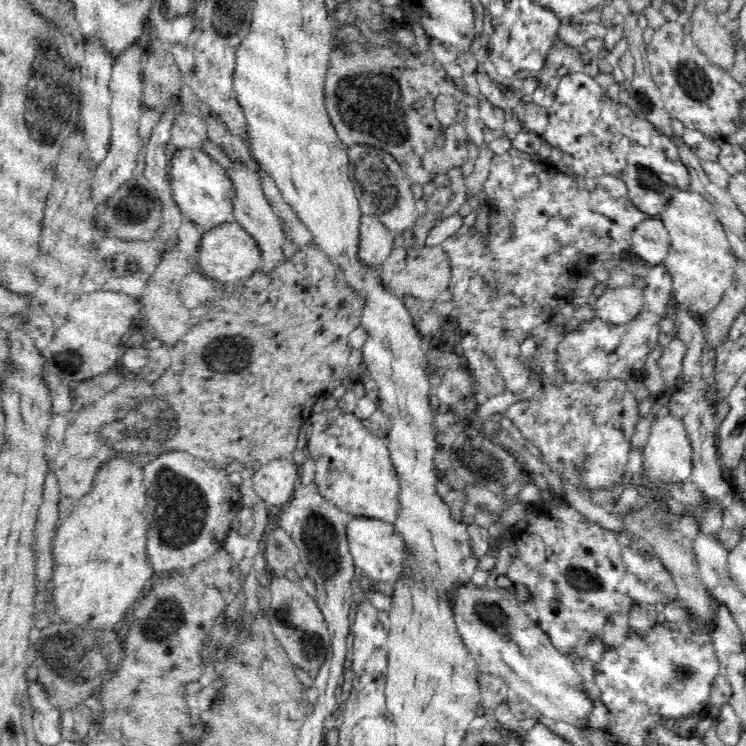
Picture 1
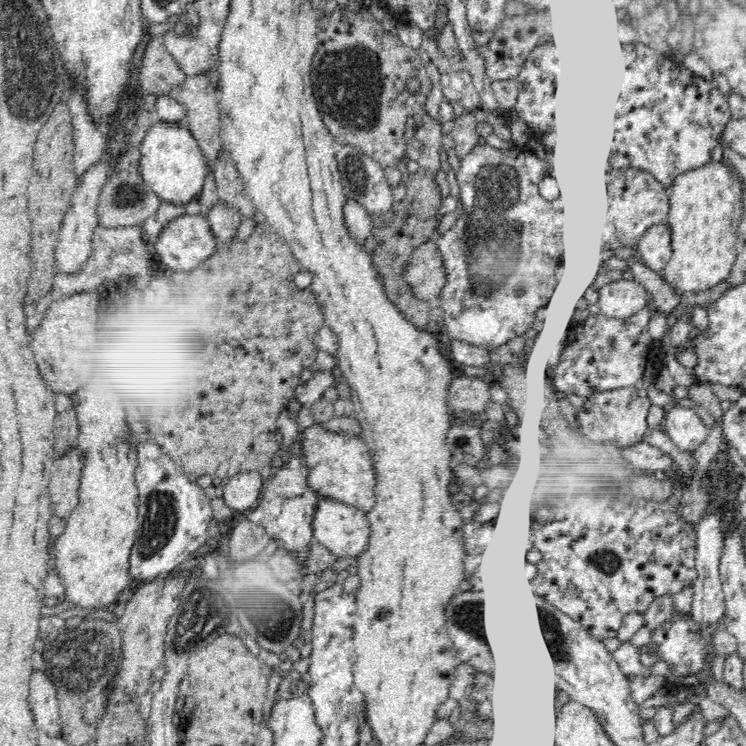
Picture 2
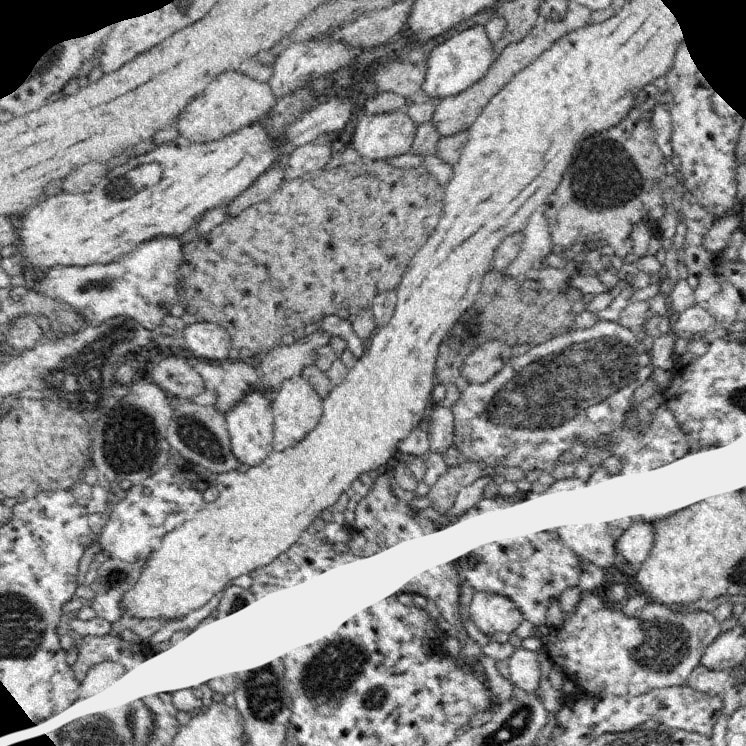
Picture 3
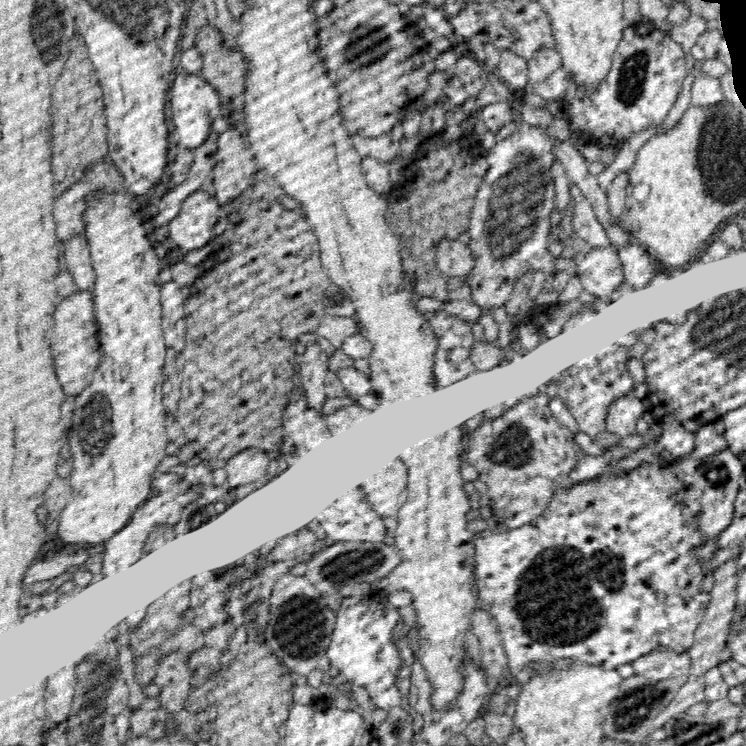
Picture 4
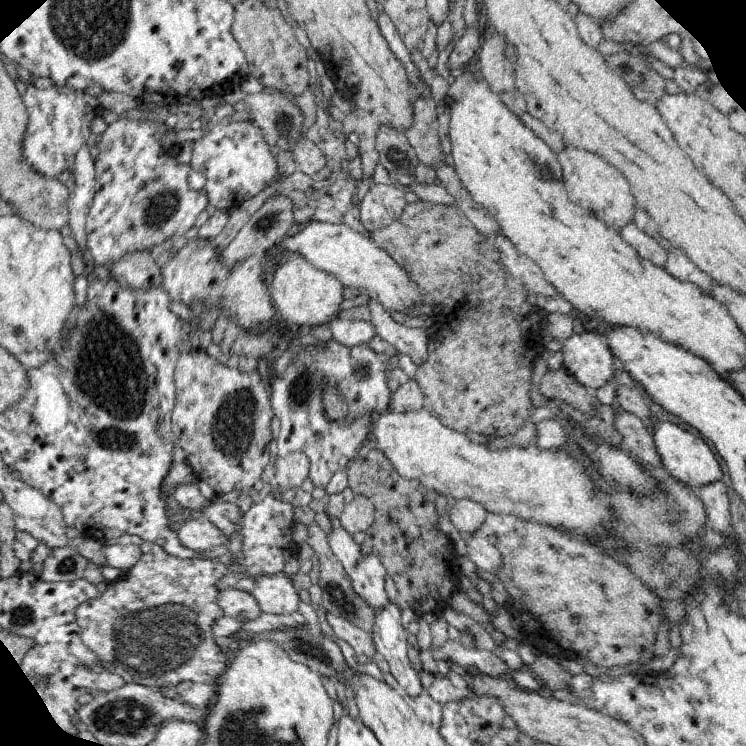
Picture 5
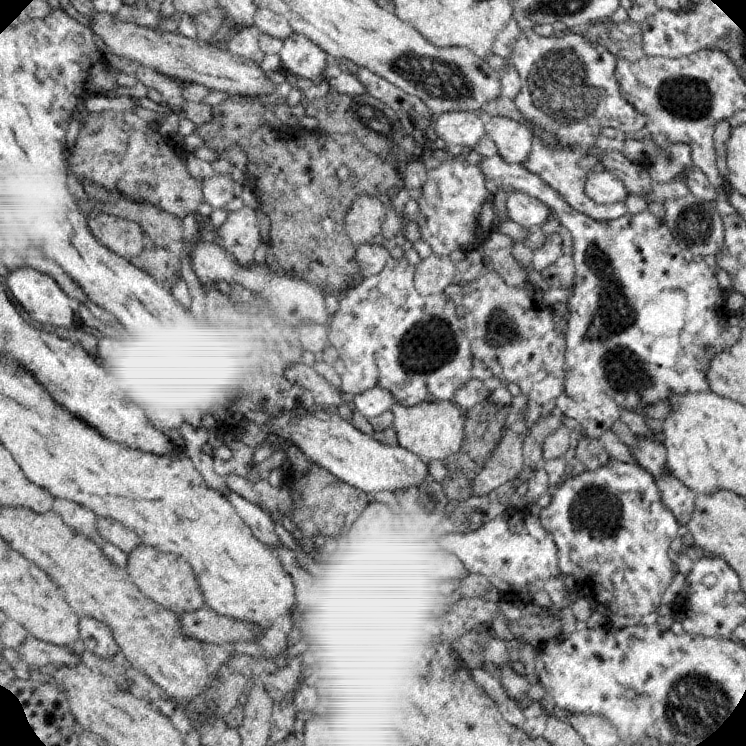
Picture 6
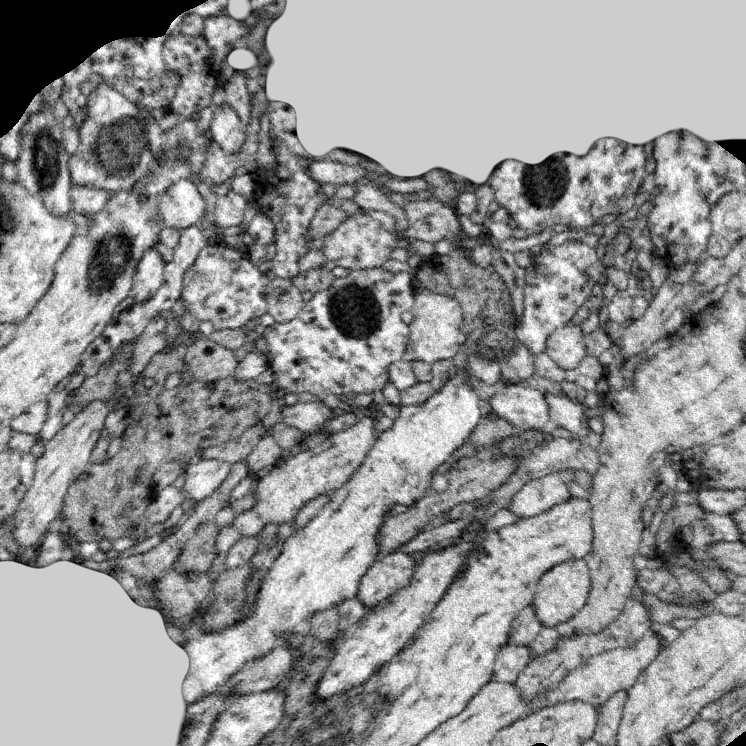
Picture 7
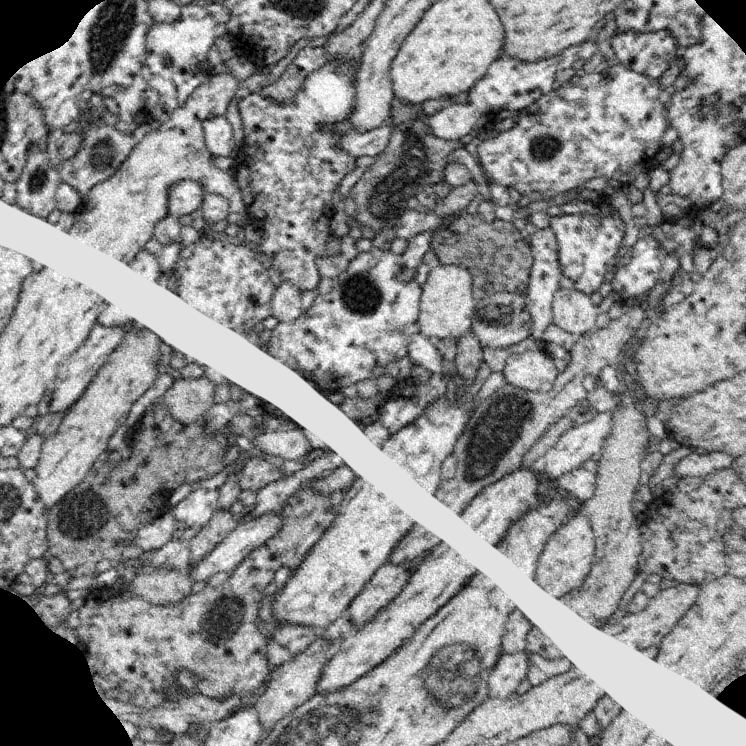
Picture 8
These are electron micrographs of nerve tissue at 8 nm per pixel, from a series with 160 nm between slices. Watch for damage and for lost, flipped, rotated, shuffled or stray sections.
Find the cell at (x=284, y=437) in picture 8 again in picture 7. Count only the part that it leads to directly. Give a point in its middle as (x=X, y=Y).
(x=306, y=416)

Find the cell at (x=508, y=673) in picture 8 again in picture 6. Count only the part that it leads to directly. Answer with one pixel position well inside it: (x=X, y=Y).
(x=77, y=516)

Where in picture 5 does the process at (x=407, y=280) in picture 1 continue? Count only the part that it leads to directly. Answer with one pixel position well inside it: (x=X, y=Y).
(x=358, y=515)

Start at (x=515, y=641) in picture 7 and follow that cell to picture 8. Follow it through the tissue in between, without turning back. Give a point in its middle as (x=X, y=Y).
(x=514, y=639)

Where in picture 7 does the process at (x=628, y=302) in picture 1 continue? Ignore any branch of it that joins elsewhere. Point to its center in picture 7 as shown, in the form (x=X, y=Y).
(x=149, y=273)

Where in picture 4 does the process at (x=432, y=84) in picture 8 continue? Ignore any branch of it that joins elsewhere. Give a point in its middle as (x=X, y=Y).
(x=560, y=716)

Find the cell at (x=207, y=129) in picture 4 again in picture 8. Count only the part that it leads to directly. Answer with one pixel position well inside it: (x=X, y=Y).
(x=229, y=742)

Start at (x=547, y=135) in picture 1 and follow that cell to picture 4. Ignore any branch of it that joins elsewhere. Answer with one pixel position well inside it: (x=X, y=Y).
(x=648, y=68)

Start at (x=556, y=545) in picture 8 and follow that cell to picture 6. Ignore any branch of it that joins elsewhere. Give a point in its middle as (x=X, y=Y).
(x=168, y=580)

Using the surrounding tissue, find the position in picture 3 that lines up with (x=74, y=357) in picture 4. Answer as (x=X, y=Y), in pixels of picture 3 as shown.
(x=202, y=116)

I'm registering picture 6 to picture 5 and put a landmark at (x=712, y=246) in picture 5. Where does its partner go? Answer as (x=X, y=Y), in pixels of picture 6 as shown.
(x=40, y=525)

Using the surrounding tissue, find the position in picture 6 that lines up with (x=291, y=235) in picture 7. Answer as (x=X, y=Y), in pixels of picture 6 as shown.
(x=499, y=264)

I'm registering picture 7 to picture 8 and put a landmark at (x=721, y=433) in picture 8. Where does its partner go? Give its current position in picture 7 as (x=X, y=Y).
(x=723, y=476)

